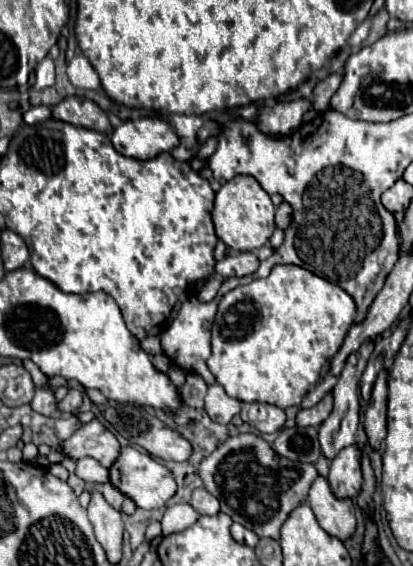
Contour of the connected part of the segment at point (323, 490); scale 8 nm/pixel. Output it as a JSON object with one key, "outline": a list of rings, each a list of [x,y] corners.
{"outline":[[[318,475],[316,481],[310,487],[308,493],[308,503],[324,531],[330,535],[346,541],[354,529],[356,529],[356,509],[352,499],[338,499],[330,485],[328,479]]]}

